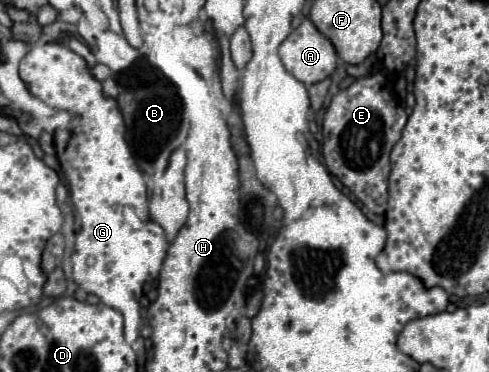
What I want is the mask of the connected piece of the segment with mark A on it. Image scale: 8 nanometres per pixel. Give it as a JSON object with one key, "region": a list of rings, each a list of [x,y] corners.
{"region":[[[303,19],[303,23],[283,41],[279,57],[285,69],[307,87],[333,75],[337,65],[335,47],[311,19]]]}

